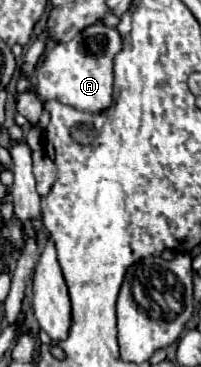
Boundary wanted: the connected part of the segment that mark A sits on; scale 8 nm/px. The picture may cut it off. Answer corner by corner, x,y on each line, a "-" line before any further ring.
103,24
85,28
67,44
55,44
35,70
35,92
39,100
59,100
85,112
105,110
111,104
113,92
113,58
121,48
119,32

